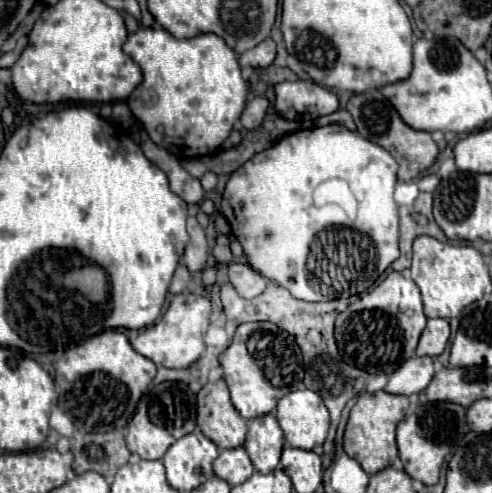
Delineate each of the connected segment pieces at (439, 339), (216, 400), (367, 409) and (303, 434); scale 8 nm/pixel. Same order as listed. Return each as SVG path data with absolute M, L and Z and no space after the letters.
M444 318L428 320L426 330L420 336L416 356L440 356L448 344L450 338L450 324Z
M224 380L208 382L198 392L198 428L220 450L238 448L244 444L248 426L230 402L230 392Z
M380 390L376 394L368 394L368 392L360 394L358 402L350 410L350 420L348 420L346 432L344 432L344 450L350 458L358 460L358 464L370 476L384 470L386 466L390 466L398 458L396 426L406 416L408 406L410 406L408 398Z
M304 388L294 390L278 400L276 418L284 430L284 438L292 448L312 450L324 444L330 428L330 412L322 398Z

